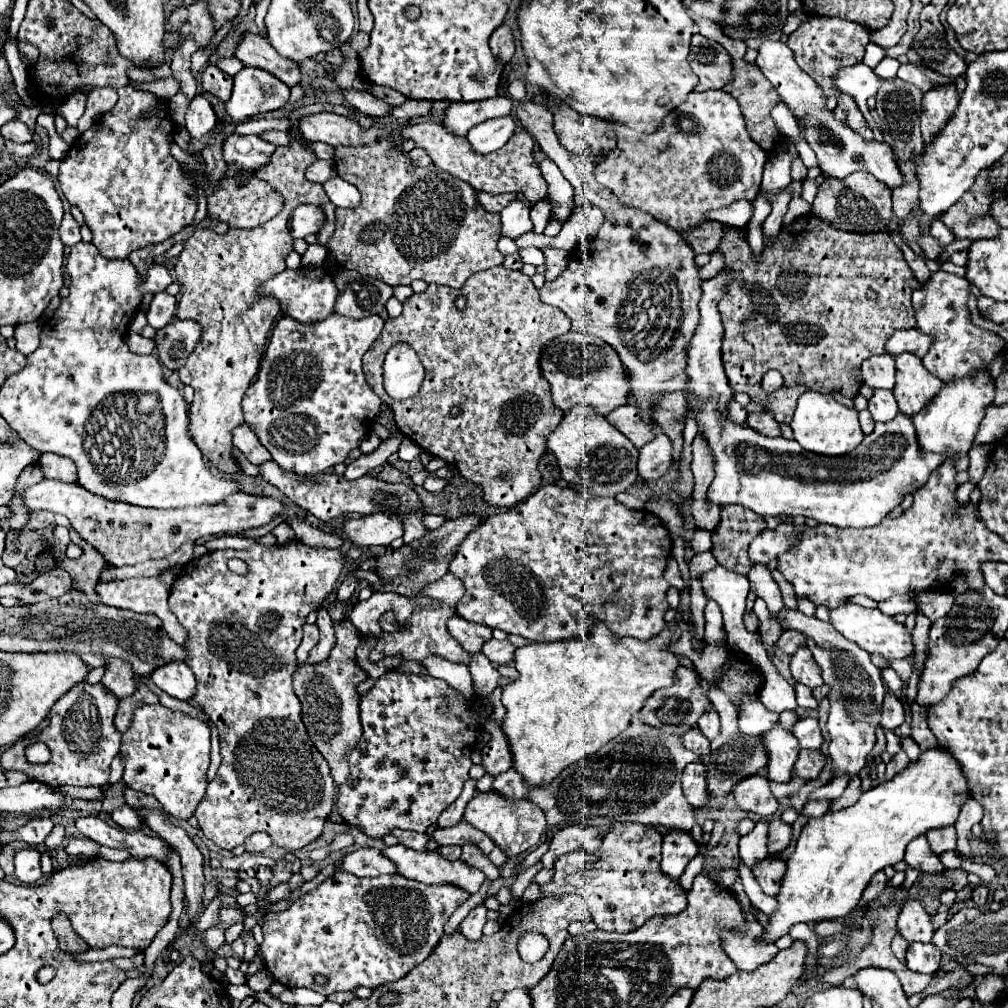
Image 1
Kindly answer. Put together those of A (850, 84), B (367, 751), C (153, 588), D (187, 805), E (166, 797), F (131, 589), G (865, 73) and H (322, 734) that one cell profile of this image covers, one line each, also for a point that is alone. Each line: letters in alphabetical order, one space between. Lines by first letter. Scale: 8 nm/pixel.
A G
B
C F
D E
H

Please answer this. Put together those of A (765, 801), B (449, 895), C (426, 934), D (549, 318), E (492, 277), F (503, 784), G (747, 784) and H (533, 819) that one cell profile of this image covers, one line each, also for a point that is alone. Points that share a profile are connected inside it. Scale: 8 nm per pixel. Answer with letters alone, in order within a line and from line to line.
A G
B C
D E
F
H

